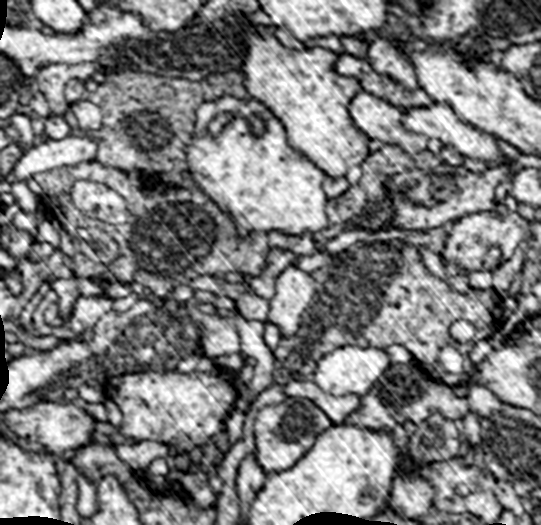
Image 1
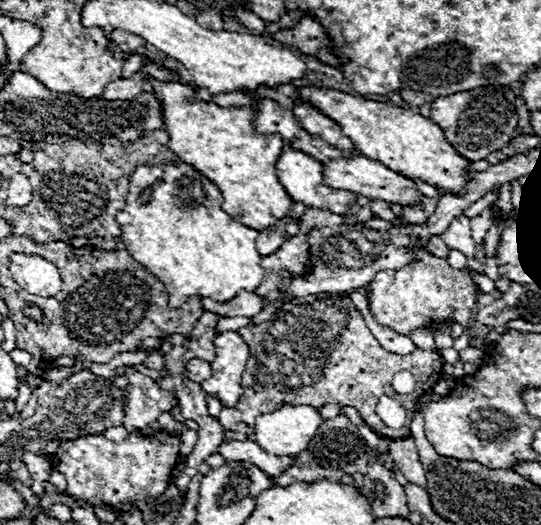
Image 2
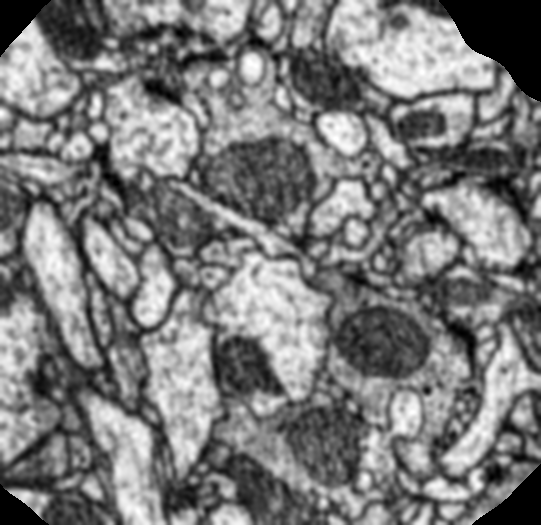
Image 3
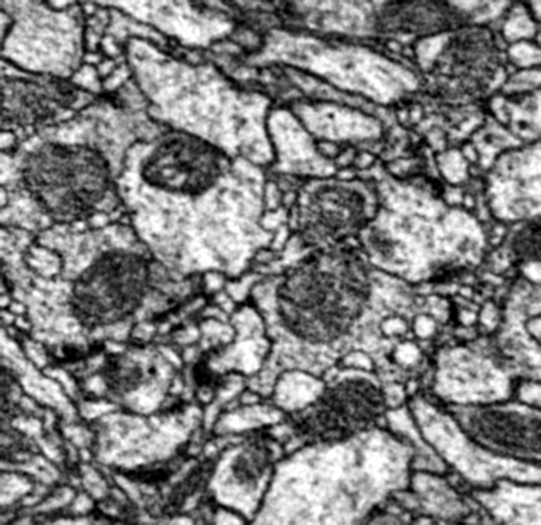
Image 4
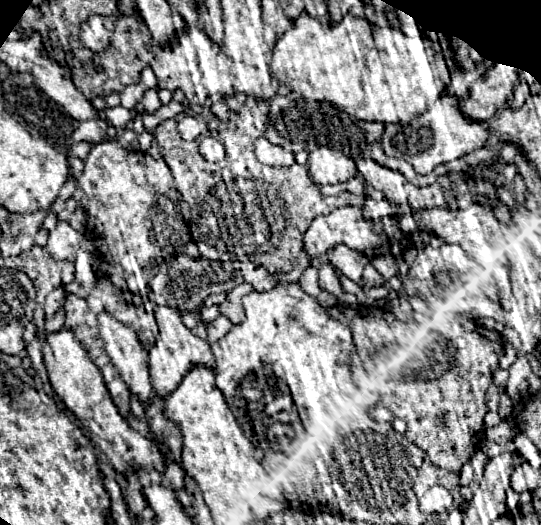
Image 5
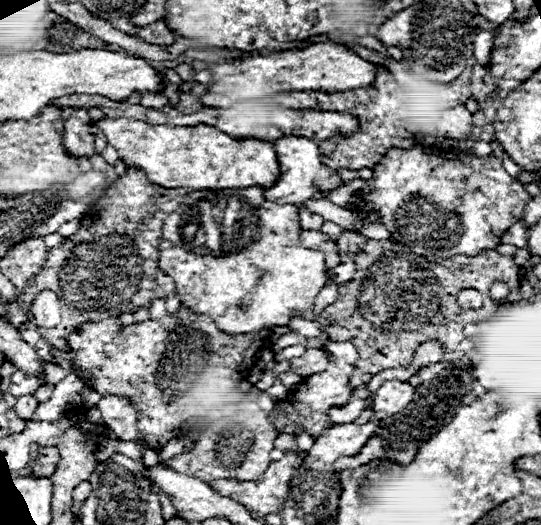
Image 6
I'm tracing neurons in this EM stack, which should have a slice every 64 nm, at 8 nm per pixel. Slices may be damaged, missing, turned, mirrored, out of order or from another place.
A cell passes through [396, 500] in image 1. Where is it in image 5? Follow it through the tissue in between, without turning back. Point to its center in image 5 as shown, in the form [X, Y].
[341, 0]

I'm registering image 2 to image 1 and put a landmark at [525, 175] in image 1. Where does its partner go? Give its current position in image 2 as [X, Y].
[459, 225]

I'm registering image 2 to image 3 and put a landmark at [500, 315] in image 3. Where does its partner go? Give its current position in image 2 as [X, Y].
[38, 413]

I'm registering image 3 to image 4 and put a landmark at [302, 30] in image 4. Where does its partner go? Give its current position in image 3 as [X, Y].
[65, 356]

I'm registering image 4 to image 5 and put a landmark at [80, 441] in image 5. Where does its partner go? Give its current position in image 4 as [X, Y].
[302, 21]

